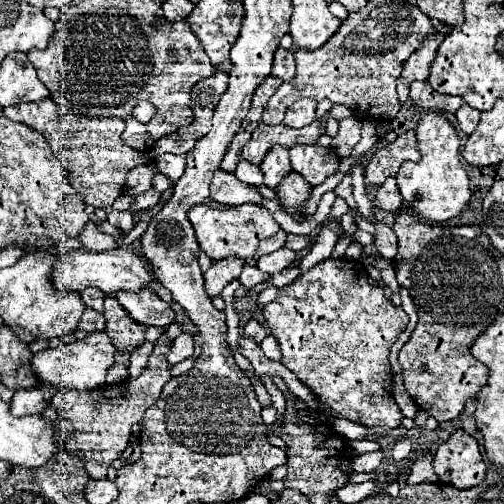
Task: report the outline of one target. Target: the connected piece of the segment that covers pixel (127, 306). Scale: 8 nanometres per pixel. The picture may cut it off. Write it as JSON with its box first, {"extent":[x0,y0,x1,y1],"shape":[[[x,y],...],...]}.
{"extent":[114,288,176,326],"shape":[[[142,288],[138,292],[126,292],[118,290],[114,292],[114,298],[120,302],[120,306],[130,314],[130,318],[142,326],[170,326],[176,318],[170,304],[158,298],[148,288]]]}

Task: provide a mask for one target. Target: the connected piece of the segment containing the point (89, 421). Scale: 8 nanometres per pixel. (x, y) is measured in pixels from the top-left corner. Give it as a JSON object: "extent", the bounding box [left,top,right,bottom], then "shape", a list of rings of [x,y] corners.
{"extent":[52,334,172,480],"shape":[[[162,334],[154,352],[150,354],[150,362],[146,370],[136,380],[128,378],[120,384],[102,386],[100,390],[94,390],[94,392],[66,390],[54,396],[52,406],[56,410],[62,410],[62,416],[70,420],[76,428],[74,436],[70,436],[70,440],[66,440],[64,446],[84,462],[84,470],[88,472],[90,478],[94,480],[106,478],[110,464],[118,460],[120,454],[126,450],[132,436],[132,426],[144,418],[144,412],[150,408],[150,404],[154,404],[154,400],[158,400],[162,386],[170,380],[172,366],[166,364],[166,352],[170,350],[168,346],[170,346],[170,340],[166,334]]]}

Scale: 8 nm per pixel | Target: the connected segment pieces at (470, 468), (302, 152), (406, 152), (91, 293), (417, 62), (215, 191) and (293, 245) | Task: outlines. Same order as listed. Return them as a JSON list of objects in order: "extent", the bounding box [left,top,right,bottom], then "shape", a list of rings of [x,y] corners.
[{"extent":[434,430,486,490],"shape":[[[456,430],[448,442],[442,442],[434,456],[434,472],[444,484],[468,490],[486,476],[486,464],[480,456],[476,438]]]},{"extent":[290,144,340,186],"shape":[[[310,144],[306,148],[290,148],[290,162],[294,172],[302,174],[312,186],[318,186],[338,172],[340,158],[332,148]]]},{"extent":[366,130,420,184],"shape":[[[414,130],[400,134],[396,142],[376,150],[366,166],[366,180],[372,184],[382,184],[388,176],[394,176],[406,160],[420,160]]]},{"extent":[80,288,104,312],"shape":[[[86,288],[86,292],[80,292],[80,296],[88,308],[94,308],[96,312],[104,310],[104,296],[96,288]]]},{"extent":[398,32,444,104],"shape":[[[436,32],[434,40],[426,40],[426,44],[422,44],[422,48],[418,48],[418,52],[414,52],[414,56],[410,56],[410,60],[406,62],[406,68],[402,70],[402,74],[398,78],[398,100],[400,100],[400,104],[406,104],[410,84],[414,80],[420,80],[420,82],[428,80],[430,66],[432,66],[432,60],[438,52],[442,38],[444,36],[440,32]]]},{"extent":[210,170,262,206],"shape":[[[222,170],[214,172],[214,176],[212,176],[210,198],[224,206],[240,206],[246,202],[260,204],[260,200],[262,200],[262,196],[258,194],[258,190],[254,186],[242,184],[240,180],[236,180],[234,174],[222,172]]]},{"extent":[284,234,308,252],"shape":[[[288,234],[284,246],[290,248],[290,250],[294,250],[294,252],[300,252],[300,250],[304,250],[304,248],[308,246],[308,236],[294,236],[294,234]]]}]

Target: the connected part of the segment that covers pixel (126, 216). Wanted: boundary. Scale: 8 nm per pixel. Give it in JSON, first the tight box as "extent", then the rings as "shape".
{"extent":[108,210,134,232],"shape":[[[112,210],[112,212],[108,214],[108,222],[110,222],[112,226],[124,230],[124,232],[130,232],[130,230],[134,228],[134,218],[132,218],[132,212],[130,212],[130,210],[124,210],[124,212]]]}

